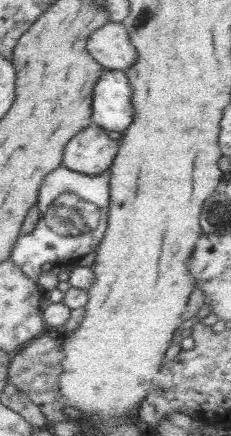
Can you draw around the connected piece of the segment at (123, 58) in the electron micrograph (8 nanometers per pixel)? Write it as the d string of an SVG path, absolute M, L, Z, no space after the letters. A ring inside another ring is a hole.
M112 21L88 37L86 50L98 64L117 71L126 70L138 57L125 26Z

